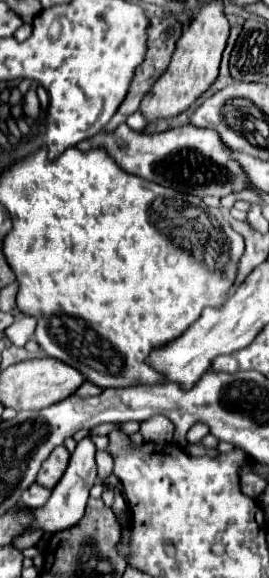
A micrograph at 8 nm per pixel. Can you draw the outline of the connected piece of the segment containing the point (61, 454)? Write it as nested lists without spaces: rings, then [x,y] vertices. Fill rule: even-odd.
[[[61,445],[61,447],[53,449],[51,457],[43,463],[41,473],[37,473],[35,483],[43,485],[45,489],[53,489],[53,485],[57,485],[57,481],[63,477],[67,465],[69,465],[69,451]]]

